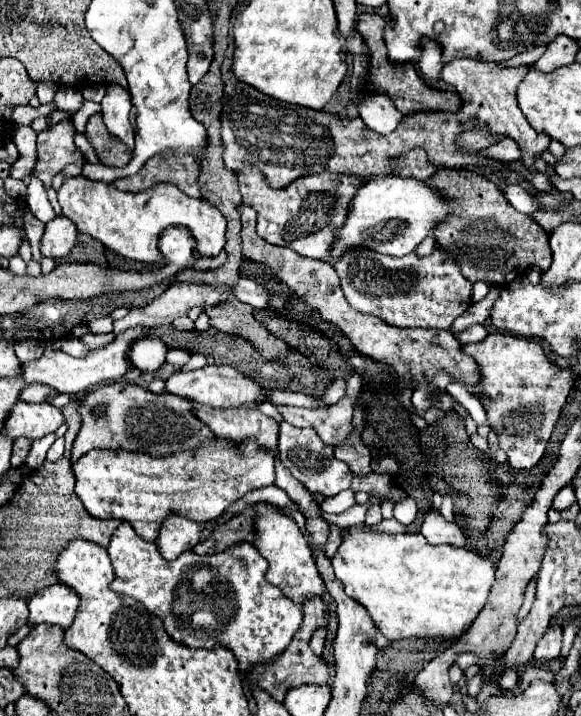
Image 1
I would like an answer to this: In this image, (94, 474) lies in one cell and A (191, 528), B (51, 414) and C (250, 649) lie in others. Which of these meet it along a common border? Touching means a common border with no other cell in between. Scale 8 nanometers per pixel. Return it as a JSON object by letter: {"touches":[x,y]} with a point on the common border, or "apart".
{"A":{"touches":[178,515]},"B":"apart","C":{"touches":[136,532]}}

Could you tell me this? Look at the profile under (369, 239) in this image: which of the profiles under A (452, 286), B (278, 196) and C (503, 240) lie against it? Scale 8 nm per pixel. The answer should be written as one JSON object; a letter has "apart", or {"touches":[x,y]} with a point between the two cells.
{"A":{"touches":[373,250]},"B":{"touches":[342,222]},"C":{"touches":[443,198]}}

